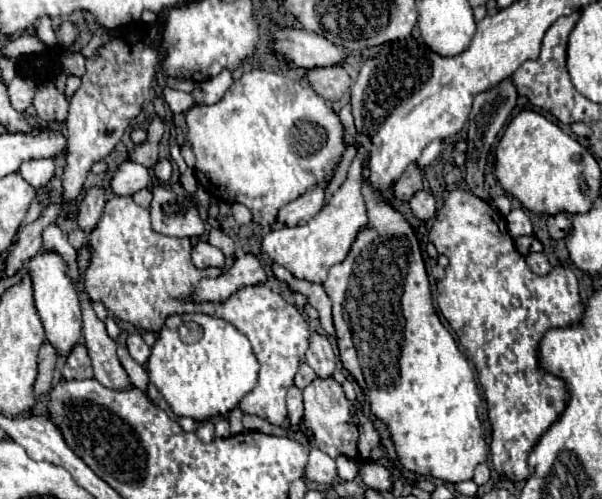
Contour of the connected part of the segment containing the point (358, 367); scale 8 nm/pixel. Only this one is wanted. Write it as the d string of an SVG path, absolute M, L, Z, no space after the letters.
M368 181L362 185L362 195L366 199L370 225L356 235L344 263L330 267L328 279L322 283L332 301L340 361L362 387L370 403L370 411L386 423L398 461L404 469L418 475L432 475L444 483L468 481L472 479L476 465L484 463L488 457L484 429L486 403L478 391L466 357L436 315L414 229L406 217L396 211Z

